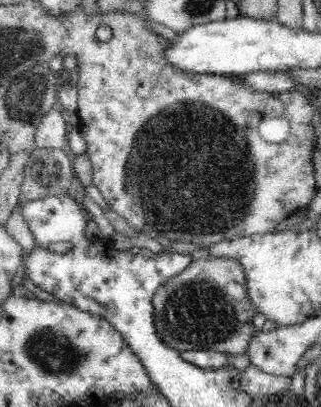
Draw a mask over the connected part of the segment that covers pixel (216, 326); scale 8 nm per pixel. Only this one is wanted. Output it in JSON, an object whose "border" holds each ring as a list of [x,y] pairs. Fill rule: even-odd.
{"border":[[[223,257],[192,260],[189,267],[168,279],[152,299],[157,335],[167,347],[177,351],[217,351],[232,355],[246,353],[247,345],[257,332],[253,317],[258,314],[251,298],[234,299],[225,285],[236,281],[246,285],[243,266],[236,259]]]}

